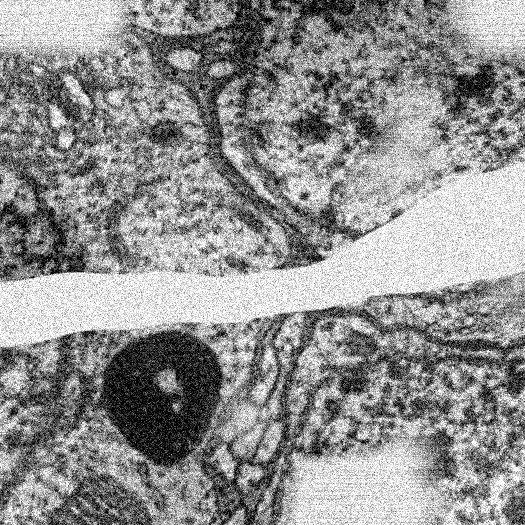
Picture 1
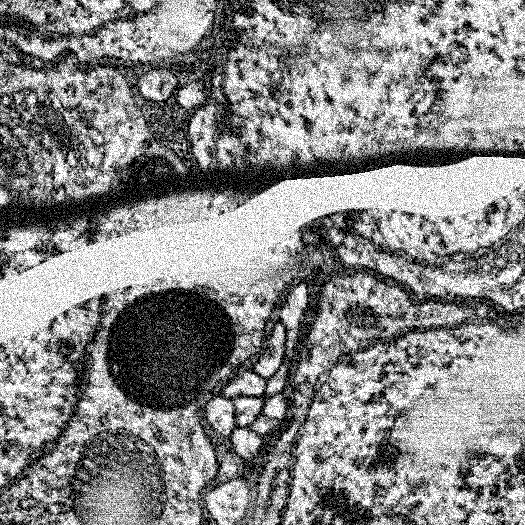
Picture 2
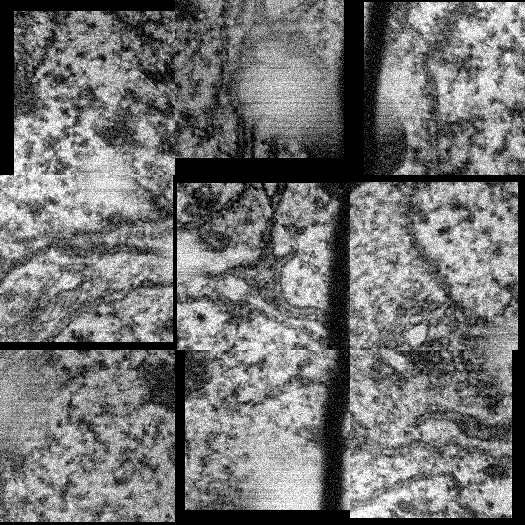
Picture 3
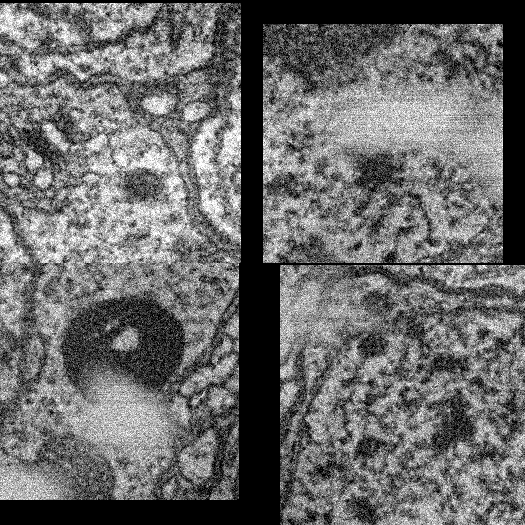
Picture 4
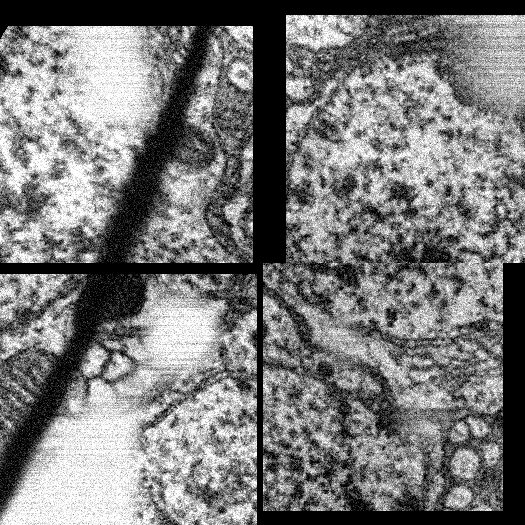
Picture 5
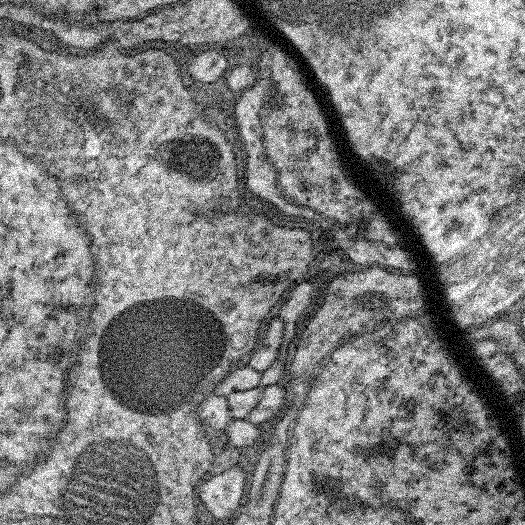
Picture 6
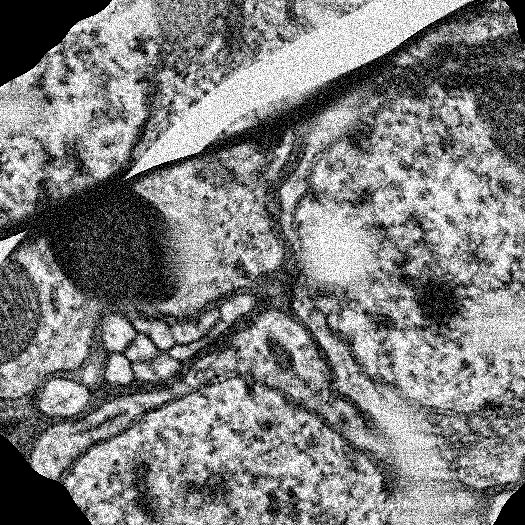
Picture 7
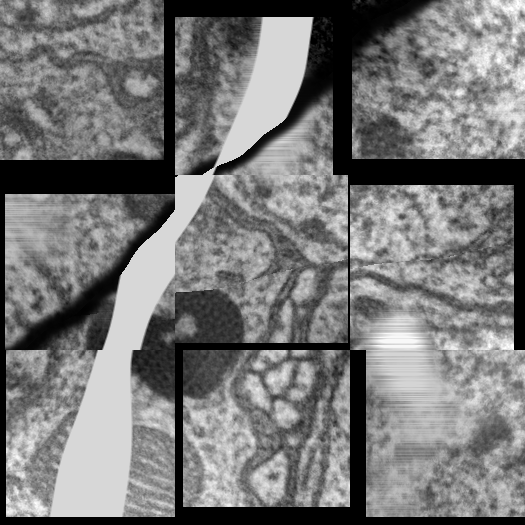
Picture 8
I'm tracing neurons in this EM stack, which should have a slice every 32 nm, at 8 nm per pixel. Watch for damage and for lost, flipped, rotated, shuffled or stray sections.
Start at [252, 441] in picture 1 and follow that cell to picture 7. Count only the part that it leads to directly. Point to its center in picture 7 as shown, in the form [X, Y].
[141, 349]

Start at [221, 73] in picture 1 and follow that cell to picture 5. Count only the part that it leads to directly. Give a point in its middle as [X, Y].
[298, 90]

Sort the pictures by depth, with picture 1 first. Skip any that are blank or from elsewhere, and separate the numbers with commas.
1, 4, 8, 3, 6, 2, 7, 5

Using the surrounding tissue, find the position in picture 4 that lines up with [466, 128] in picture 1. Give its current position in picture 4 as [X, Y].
[459, 173]

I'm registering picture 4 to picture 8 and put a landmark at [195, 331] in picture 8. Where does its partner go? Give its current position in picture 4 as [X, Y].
[137, 343]

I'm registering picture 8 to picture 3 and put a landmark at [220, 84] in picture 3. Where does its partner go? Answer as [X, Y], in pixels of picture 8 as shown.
[331, 386]

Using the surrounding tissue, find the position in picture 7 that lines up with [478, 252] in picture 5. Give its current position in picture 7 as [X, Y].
[482, 304]

